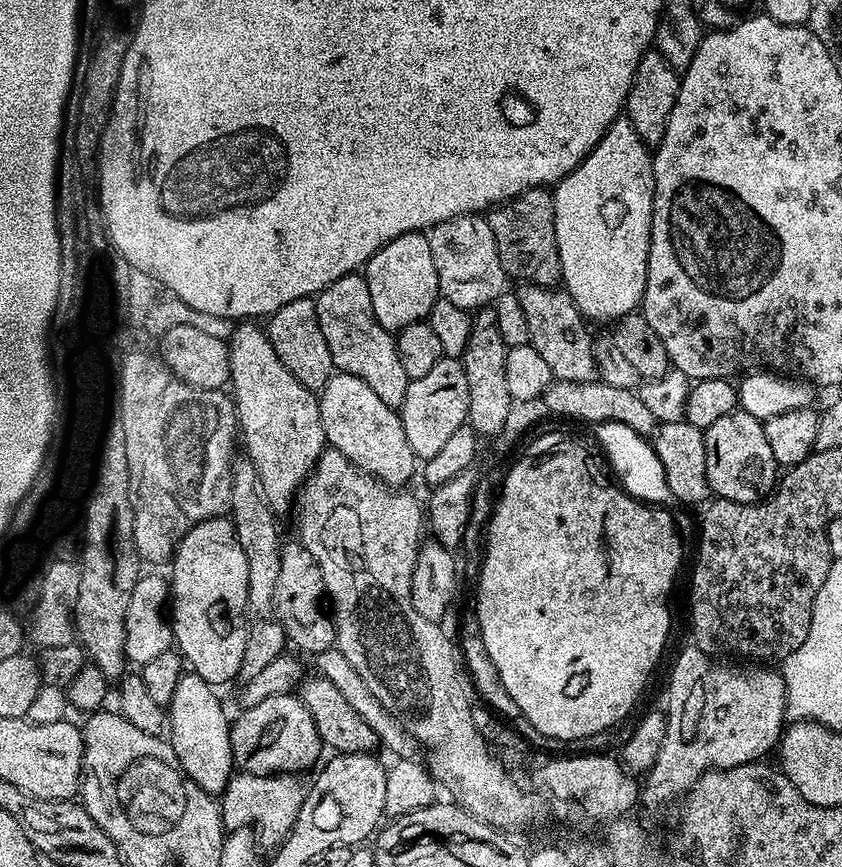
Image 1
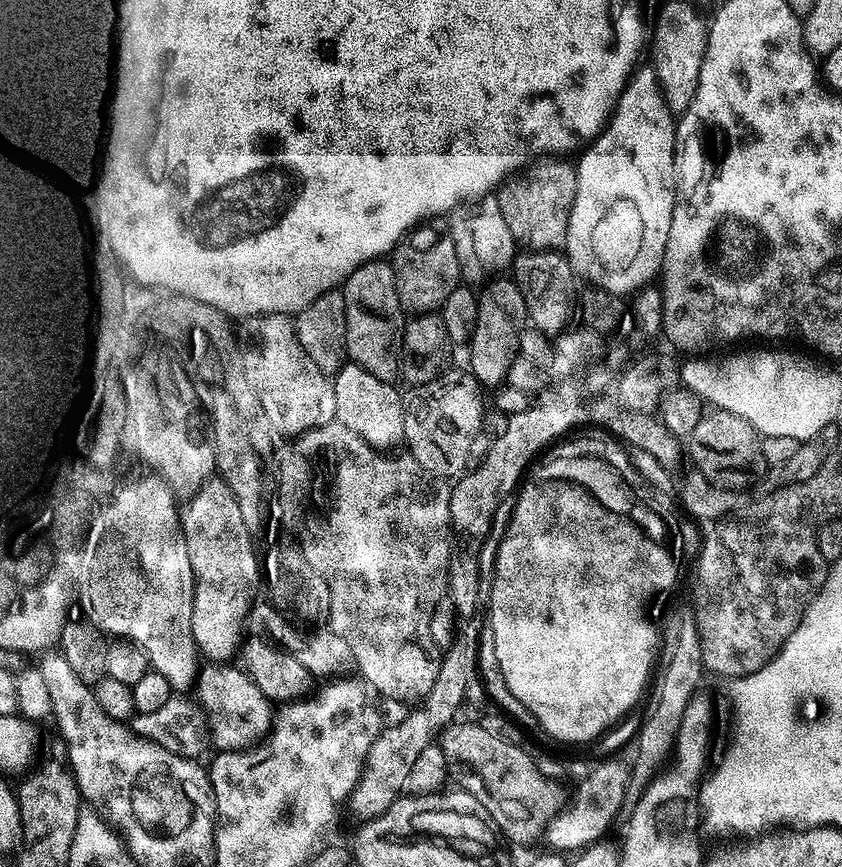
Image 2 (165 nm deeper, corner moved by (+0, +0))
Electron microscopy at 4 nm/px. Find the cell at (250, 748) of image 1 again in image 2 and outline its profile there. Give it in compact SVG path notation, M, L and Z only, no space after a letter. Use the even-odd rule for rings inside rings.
M208 662L201 667L194 685L194 692L200 695L199 703L208 713L210 725L210 740L217 749L226 752L239 752L247 750L260 743L268 735L274 719L274 704L258 690L258 686L248 677L248 673L239 667L231 668L228 662Z

